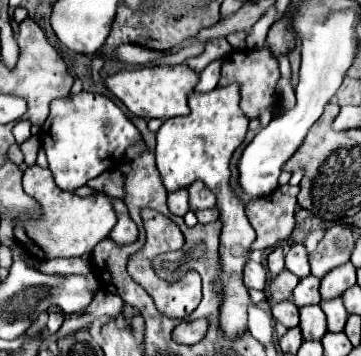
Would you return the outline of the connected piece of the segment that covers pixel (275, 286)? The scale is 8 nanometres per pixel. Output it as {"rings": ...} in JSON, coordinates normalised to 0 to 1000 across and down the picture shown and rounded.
{"rings":[[[784,756],[745,795],[745,817],[751,817],[751,840],[756,840],[751,851],[801,846],[812,834],[812,812],[817,812],[823,795],[828,795],[828,778],[812,778],[812,767],[801,767],[795,756]]]}

